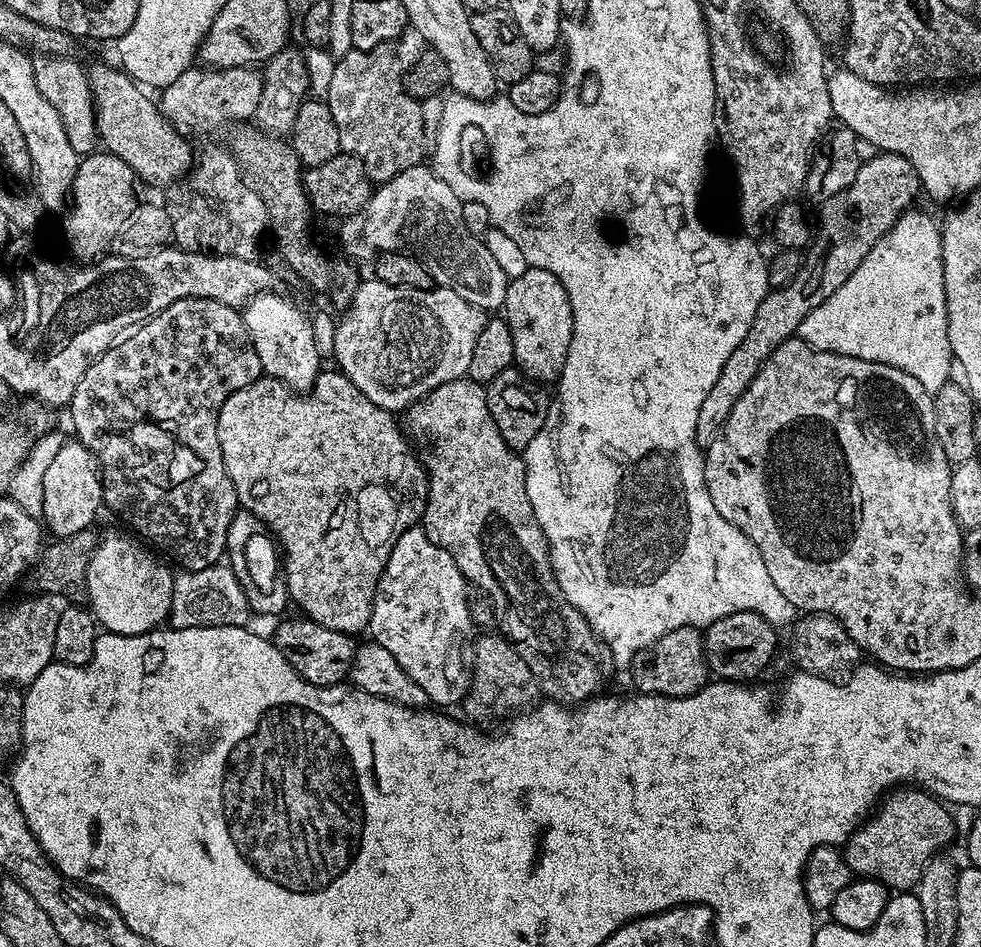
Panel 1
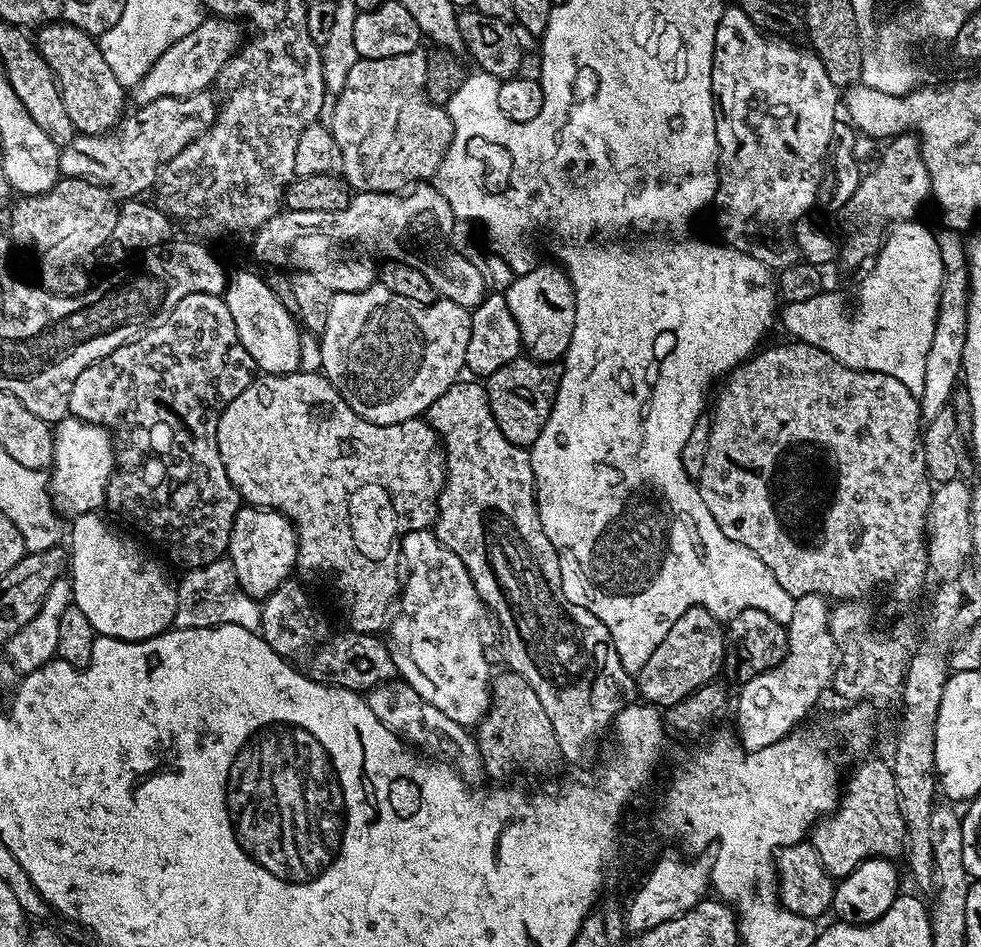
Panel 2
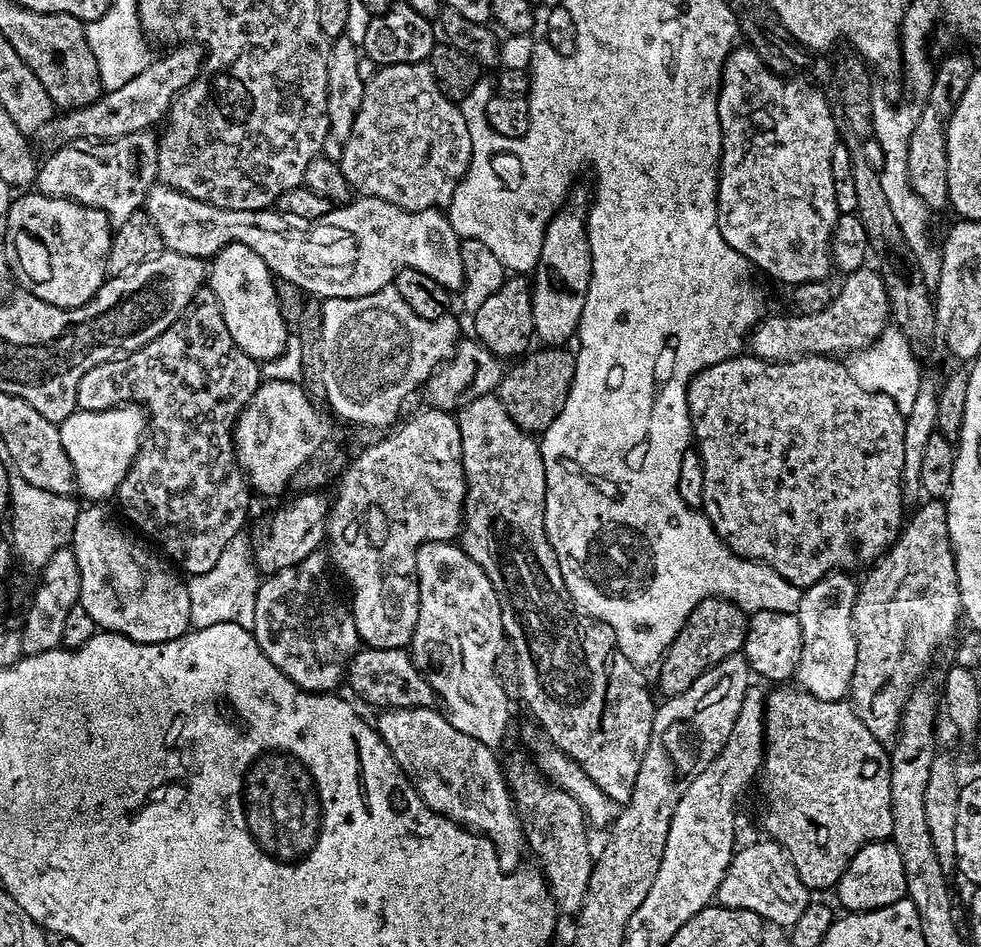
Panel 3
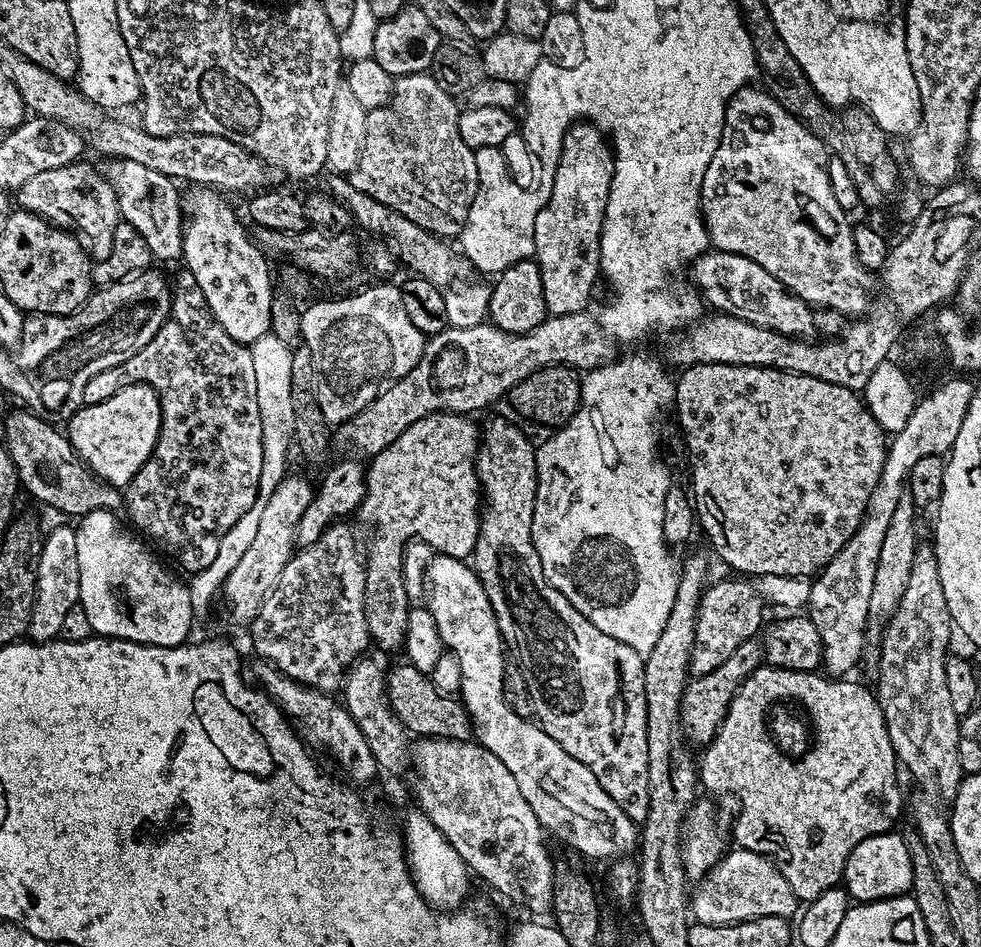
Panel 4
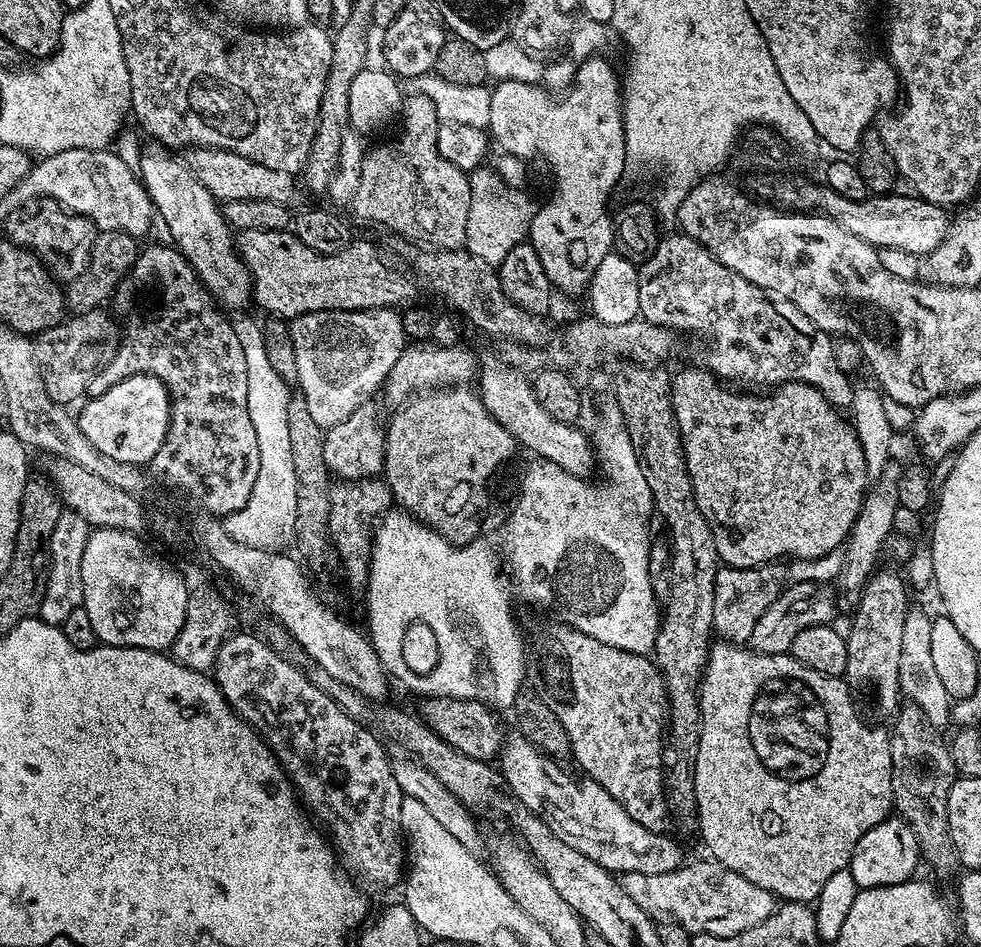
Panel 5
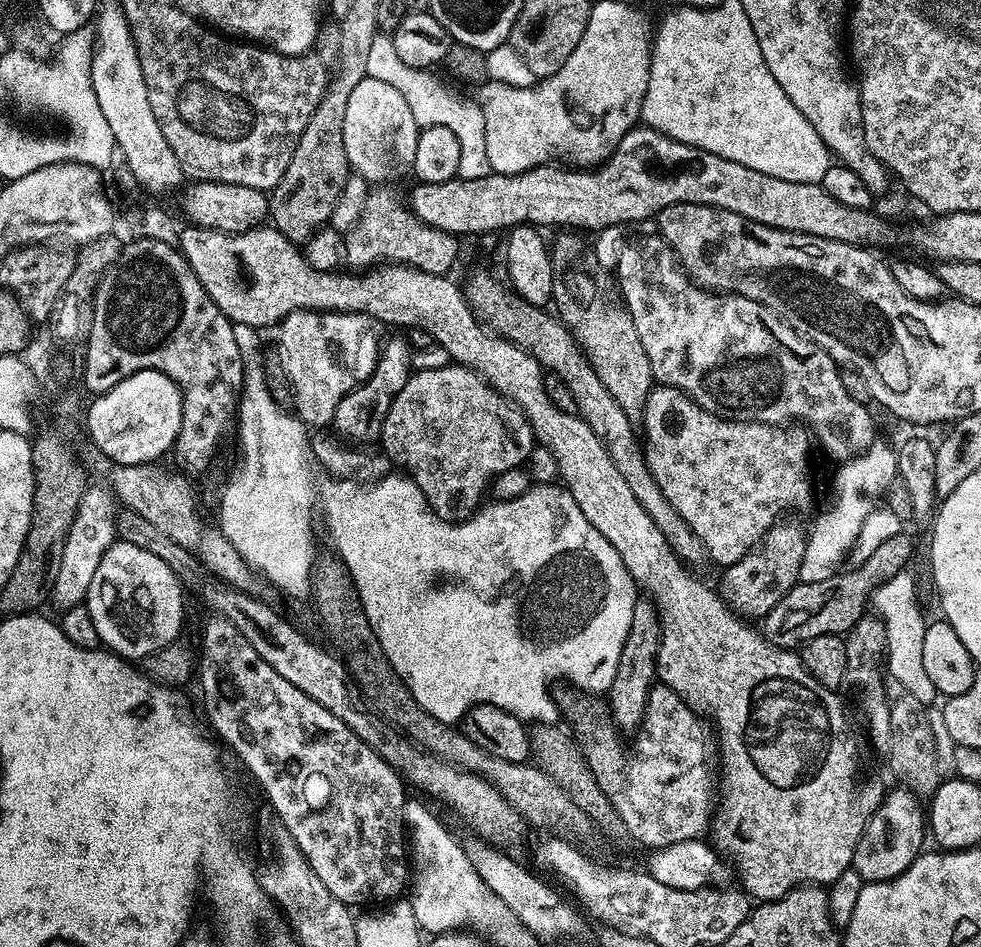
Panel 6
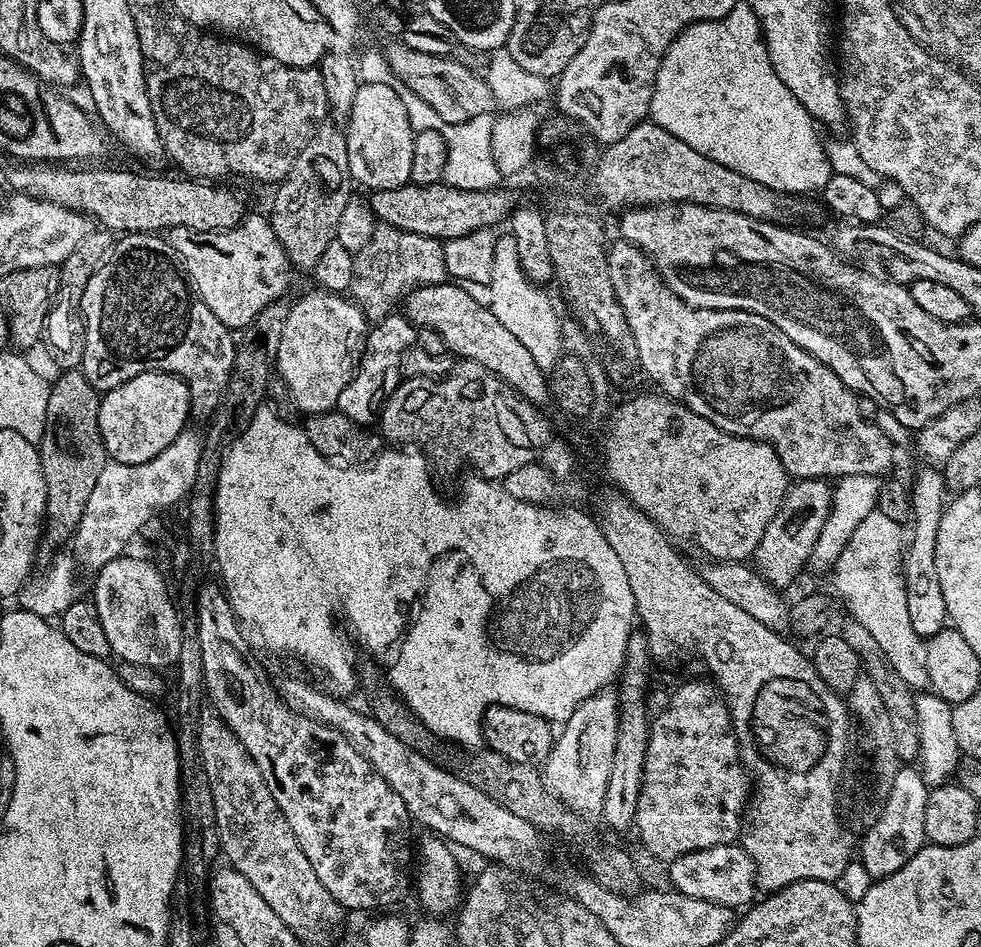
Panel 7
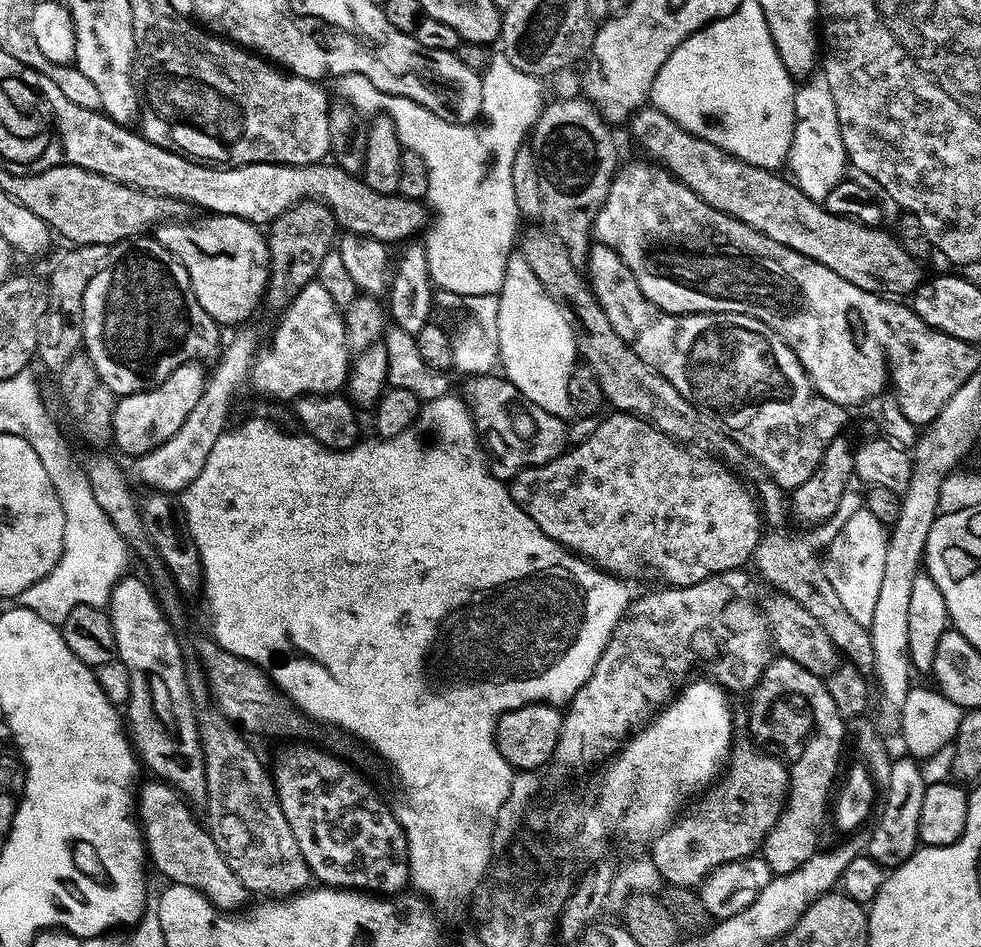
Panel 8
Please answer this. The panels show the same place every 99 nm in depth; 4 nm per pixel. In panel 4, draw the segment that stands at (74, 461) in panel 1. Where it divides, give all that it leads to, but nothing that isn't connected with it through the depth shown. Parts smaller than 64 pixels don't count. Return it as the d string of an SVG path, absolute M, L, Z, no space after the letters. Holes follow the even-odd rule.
M131 384L102 402L85 404L83 408L72 413L71 418L66 421L66 435L74 451L80 455L82 463L97 478L123 490L150 458L160 433L160 421L160 395L148 384Z

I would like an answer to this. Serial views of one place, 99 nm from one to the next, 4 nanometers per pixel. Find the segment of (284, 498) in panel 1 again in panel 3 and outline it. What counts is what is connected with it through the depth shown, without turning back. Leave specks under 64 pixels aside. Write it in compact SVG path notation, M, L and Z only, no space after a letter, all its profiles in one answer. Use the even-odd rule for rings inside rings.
M265 379L234 421L234 459L249 485L264 496L276 496L287 484L291 485L332 432L327 418L312 405L300 386L291 380ZM425 407L424 412L417 416L412 416L404 425L393 427L387 434L381 438L377 444L372 444L369 448L364 448L350 463L339 473L340 485L336 488L335 498L330 504L330 515L327 518L326 540L332 543L332 552L330 551L331 563L340 567L342 575L348 579L348 584L352 587L352 602L350 609L354 622L357 624L357 634L369 648L403 648L407 649L412 642L414 626L418 622L418 586L416 585L416 551L427 540L446 540L455 541L460 535L462 527L464 510L464 467L462 466L462 440L458 430L458 422L455 415L450 412L443 412L437 408Z

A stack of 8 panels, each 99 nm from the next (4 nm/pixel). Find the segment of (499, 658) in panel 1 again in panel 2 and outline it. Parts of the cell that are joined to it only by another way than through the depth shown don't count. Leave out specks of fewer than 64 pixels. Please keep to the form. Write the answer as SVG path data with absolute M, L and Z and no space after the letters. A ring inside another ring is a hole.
M503 670L495 673L490 684L490 699L488 701L488 712L474 728L474 739L480 751L480 761L484 764L484 770L488 778L494 782L504 782L507 776L515 772L525 772L528 776L548 776L556 772L562 765L560 747L554 734L554 726L550 726L550 718L546 710L542 710L542 702L538 694L530 687L530 682L518 672Z

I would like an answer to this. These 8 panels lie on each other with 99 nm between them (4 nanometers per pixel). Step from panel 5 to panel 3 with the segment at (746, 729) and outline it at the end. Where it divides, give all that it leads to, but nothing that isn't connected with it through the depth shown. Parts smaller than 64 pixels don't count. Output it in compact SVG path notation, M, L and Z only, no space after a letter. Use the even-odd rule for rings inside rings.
M776 686L772 693L767 693L764 705L764 762L762 765L762 777L764 776L764 788L772 799L772 809L764 816L764 828L769 837L776 843L782 844L792 860L794 870L798 878L809 890L816 888L835 889L836 883L842 878L846 866L858 854L858 850L867 844L873 844L876 840L888 840L892 834L892 807L890 806L890 766L892 761L886 748L883 748L881 737L864 725L864 717L847 699L823 700L814 698L814 694L804 691L799 686Z

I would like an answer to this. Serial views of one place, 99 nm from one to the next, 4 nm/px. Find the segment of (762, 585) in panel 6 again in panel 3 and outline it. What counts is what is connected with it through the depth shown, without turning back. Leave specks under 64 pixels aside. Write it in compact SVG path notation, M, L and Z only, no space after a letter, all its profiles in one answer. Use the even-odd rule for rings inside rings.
M718 596L698 602L698 606L690 610L682 630L659 661L660 673L656 676L656 684L660 687L661 697L677 696L690 690L690 686L694 686L694 682L698 682L698 678L702 678L702 674L710 670L710 666L722 662L727 656L739 653L744 647L747 629L748 616L737 604Z

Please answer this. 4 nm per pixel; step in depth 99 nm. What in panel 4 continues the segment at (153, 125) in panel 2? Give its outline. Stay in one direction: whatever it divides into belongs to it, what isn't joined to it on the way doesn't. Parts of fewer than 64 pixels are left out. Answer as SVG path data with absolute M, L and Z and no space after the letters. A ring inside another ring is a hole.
M75 162L58 166L58 170L45 170L43 174L38 174L35 178L22 182L22 186L15 189L14 200L23 211L33 212L35 216L41 216L43 220L56 225L57 228L75 230L81 237L89 236L92 239L92 248L90 244L91 259L93 261L105 260L110 254L110 246L114 242L114 230L122 222L120 207L118 206L116 192L107 179L101 173L99 176L90 165L84 163Z

